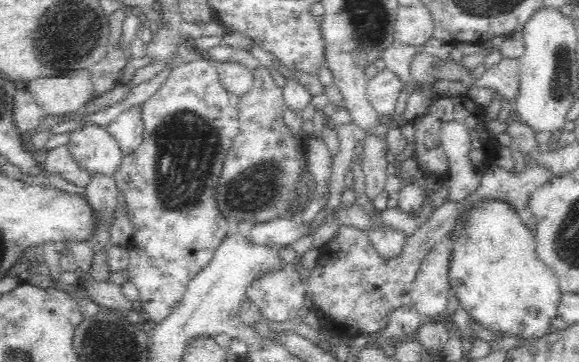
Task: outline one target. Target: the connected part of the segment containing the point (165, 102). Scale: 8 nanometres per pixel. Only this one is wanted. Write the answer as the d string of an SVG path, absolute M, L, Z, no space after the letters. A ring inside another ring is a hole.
M197 52L196 54L188 54L181 62L177 62L174 69L164 84L152 97L144 101L142 105L134 107L134 111L138 112L138 116L143 122L143 141L138 149L123 157L114 172L116 181L119 185L119 190L125 193L126 203L134 210L134 215L129 219L134 226L134 237L128 245L129 249L129 265L127 266L127 274L131 282L137 288L139 300L136 305L137 309L143 316L148 318L155 324L160 323L164 318L167 318L174 308L177 308L185 296L186 290L189 287L189 281L197 276L212 260L217 249L225 240L229 233L229 225L223 219L223 216L215 208L215 200L212 196L212 185L223 167L223 161L226 154L231 149L231 144L234 137L239 133L239 115L240 115L240 96L230 94L226 87L222 86L220 74L218 74L217 63L208 57L205 52Z

